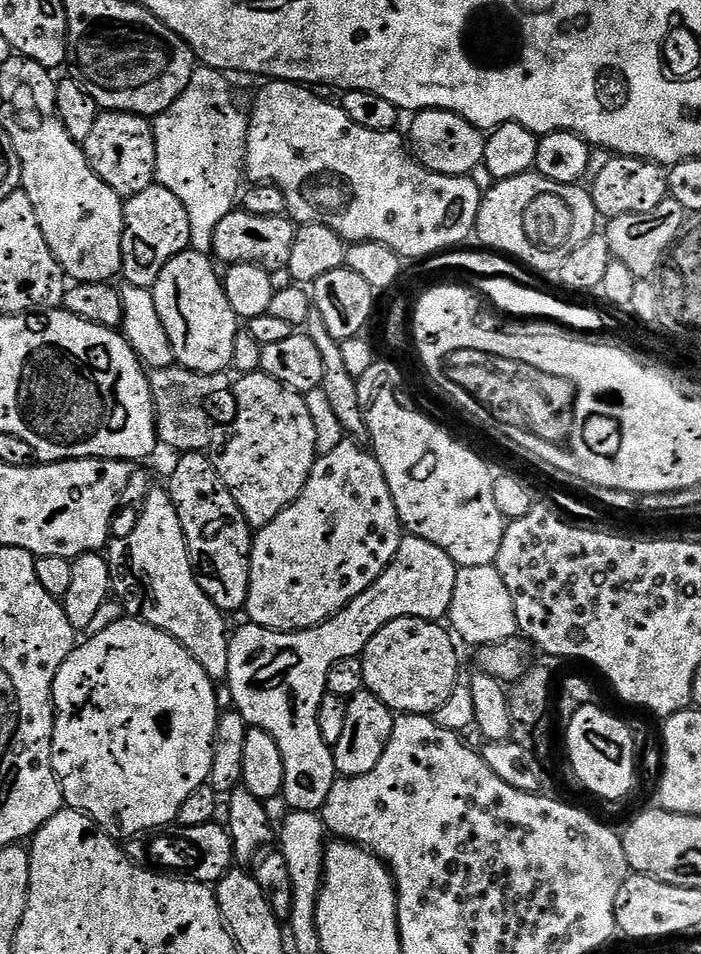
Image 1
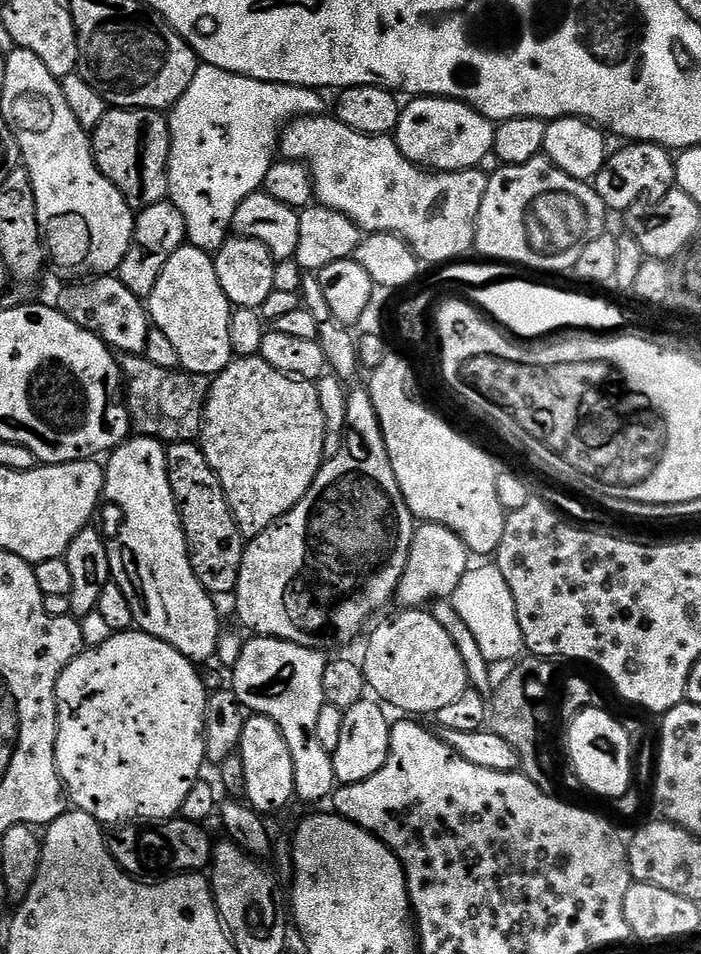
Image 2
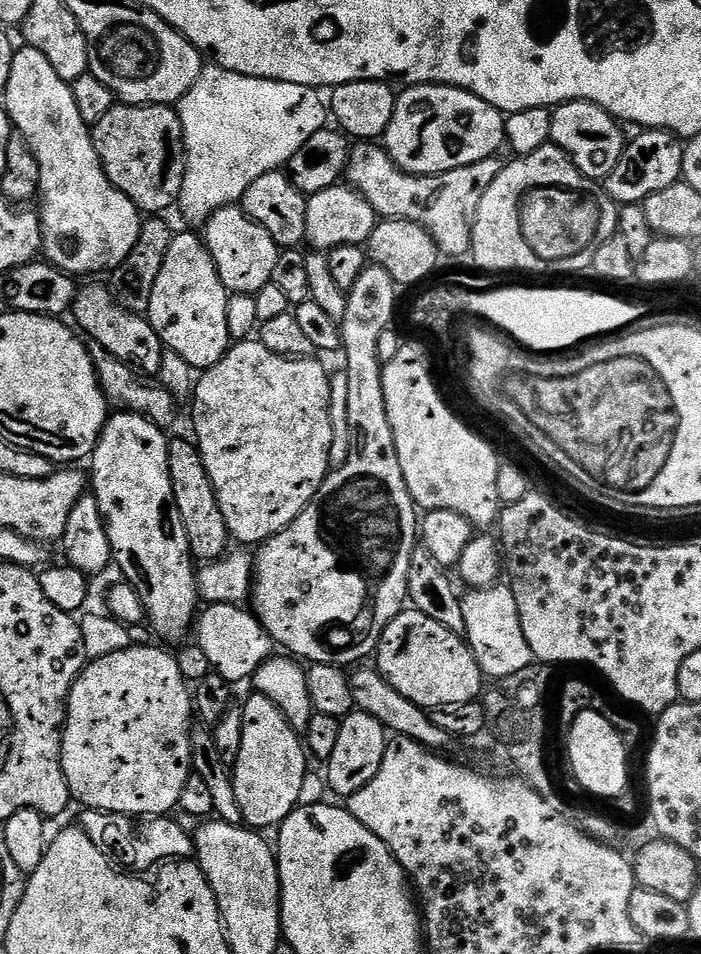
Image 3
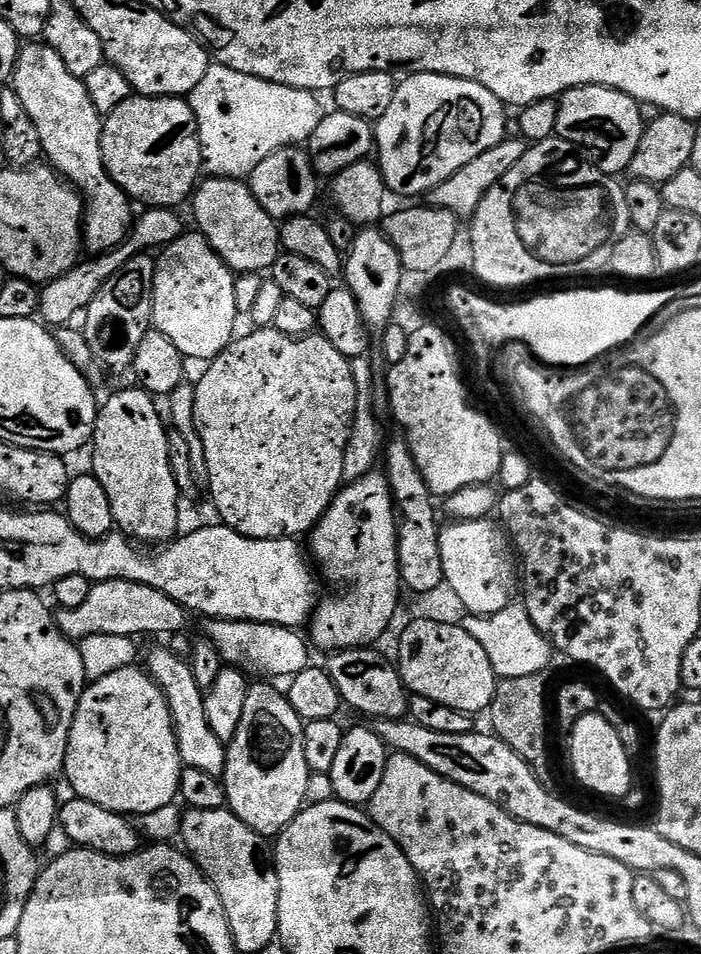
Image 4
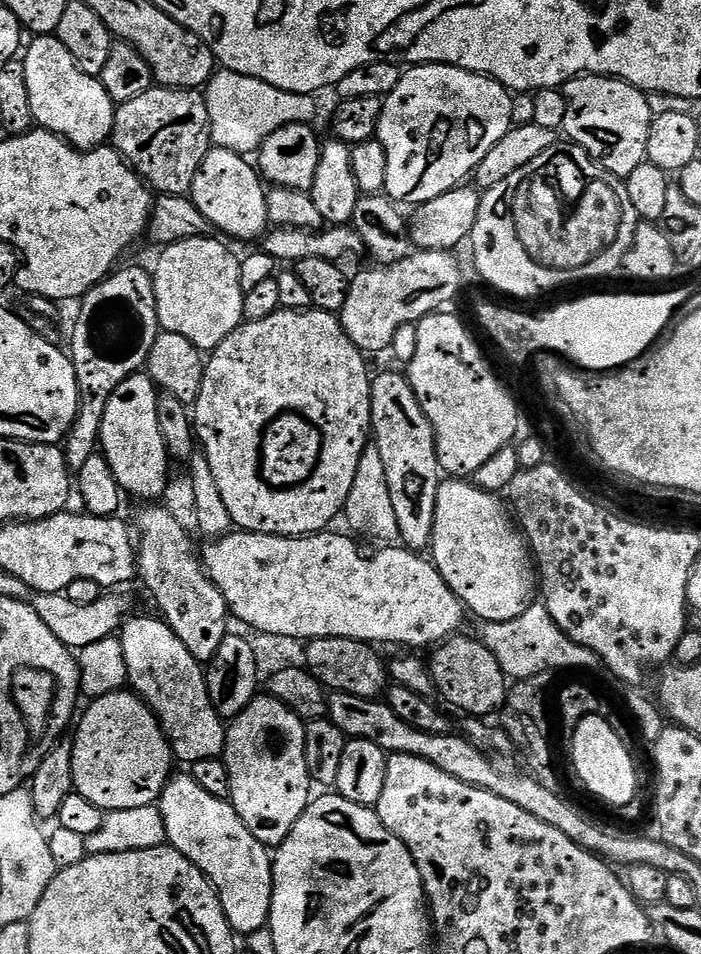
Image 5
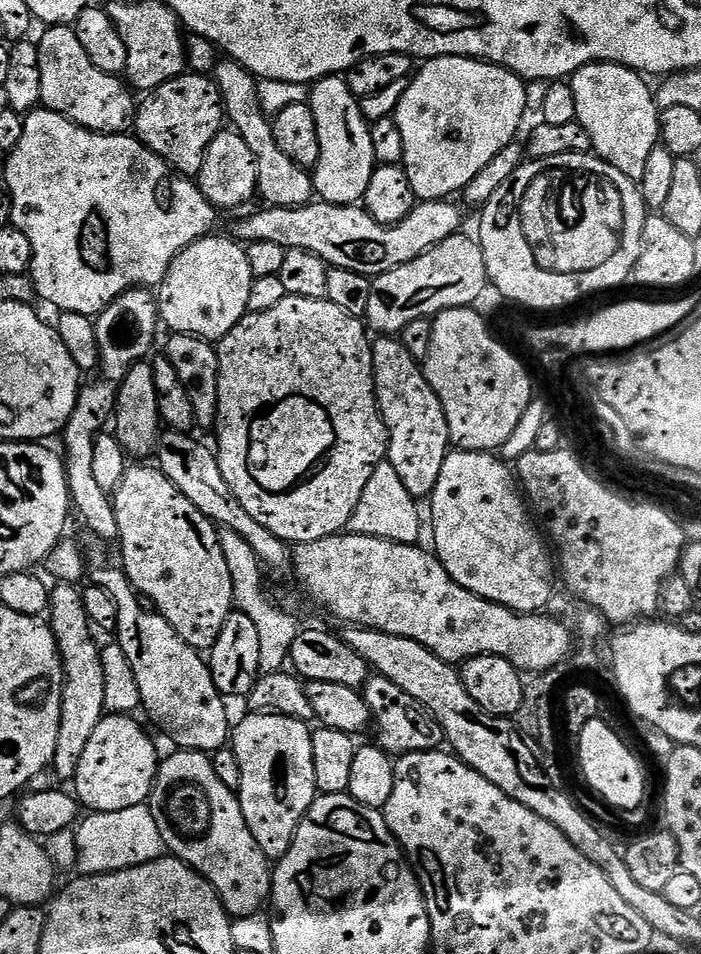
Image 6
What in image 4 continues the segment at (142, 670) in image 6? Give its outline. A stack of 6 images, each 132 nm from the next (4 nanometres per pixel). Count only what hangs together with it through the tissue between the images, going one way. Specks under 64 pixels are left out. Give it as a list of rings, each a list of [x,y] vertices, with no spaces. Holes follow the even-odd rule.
[[[156,648],[148,656],[146,671],[164,691],[168,705],[172,710],[172,722],[176,726],[176,741],[180,750],[180,758],[184,768],[206,770],[206,774],[223,777],[224,767],[228,761],[228,749],[210,730],[210,722],[206,720],[204,705],[205,689],[194,682],[191,663],[180,656],[175,656],[168,648]]]

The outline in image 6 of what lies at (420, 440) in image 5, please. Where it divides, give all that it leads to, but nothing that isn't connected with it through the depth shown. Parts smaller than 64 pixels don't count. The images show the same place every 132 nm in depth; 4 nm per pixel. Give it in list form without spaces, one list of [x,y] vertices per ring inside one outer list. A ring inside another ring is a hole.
[[[380,338],[372,344],[372,373],[376,376],[376,402],[380,405],[380,416],[388,428],[388,455],[386,462],[394,466],[398,478],[402,478],[402,486],[410,490],[417,498],[431,497],[434,486],[438,482],[438,474],[442,474],[442,462],[446,462],[450,451],[446,414],[442,410],[442,402],[438,402],[438,394],[430,386],[424,376],[424,369],[414,358],[410,358],[410,350],[396,338]]]

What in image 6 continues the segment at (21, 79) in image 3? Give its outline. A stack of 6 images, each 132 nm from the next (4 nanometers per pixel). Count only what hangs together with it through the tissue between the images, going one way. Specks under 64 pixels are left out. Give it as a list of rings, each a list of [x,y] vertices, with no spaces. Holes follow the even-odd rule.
[[[48,26],[43,31],[44,37],[38,40],[40,104],[91,132],[123,133],[127,129],[124,127],[133,123],[138,107],[137,101],[132,101],[129,85],[120,76],[106,74],[90,62],[75,27]]]

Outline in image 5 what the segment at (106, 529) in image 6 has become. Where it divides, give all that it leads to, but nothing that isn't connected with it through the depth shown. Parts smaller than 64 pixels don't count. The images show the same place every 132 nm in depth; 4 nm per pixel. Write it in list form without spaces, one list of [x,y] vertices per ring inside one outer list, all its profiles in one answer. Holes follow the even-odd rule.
[[[147,267],[123,268],[91,288],[78,304],[80,317],[72,328],[70,355],[80,387],[80,405],[76,420],[62,441],[64,457],[72,470],[81,468],[86,458],[97,455],[102,418],[110,394],[147,365],[156,335],[162,331],[151,271]]]

